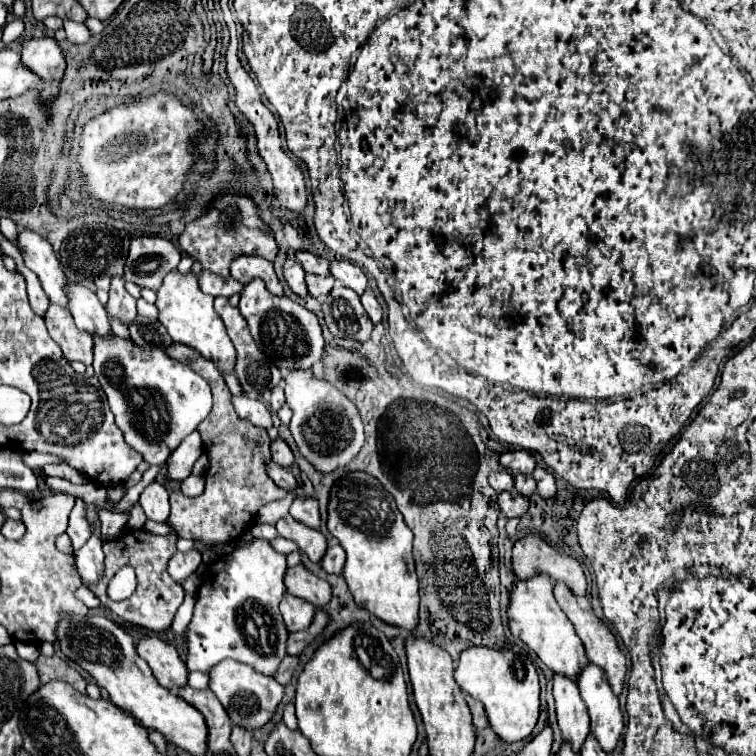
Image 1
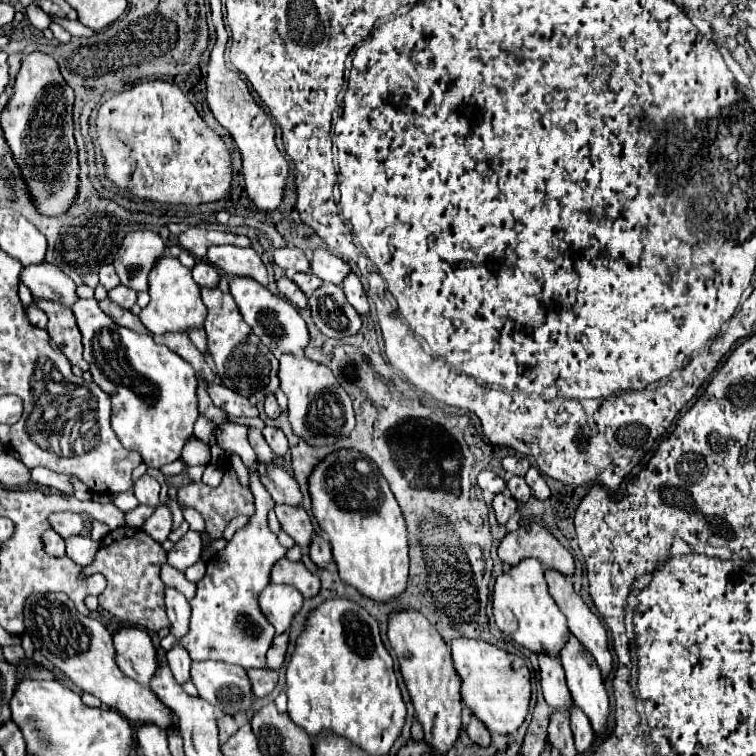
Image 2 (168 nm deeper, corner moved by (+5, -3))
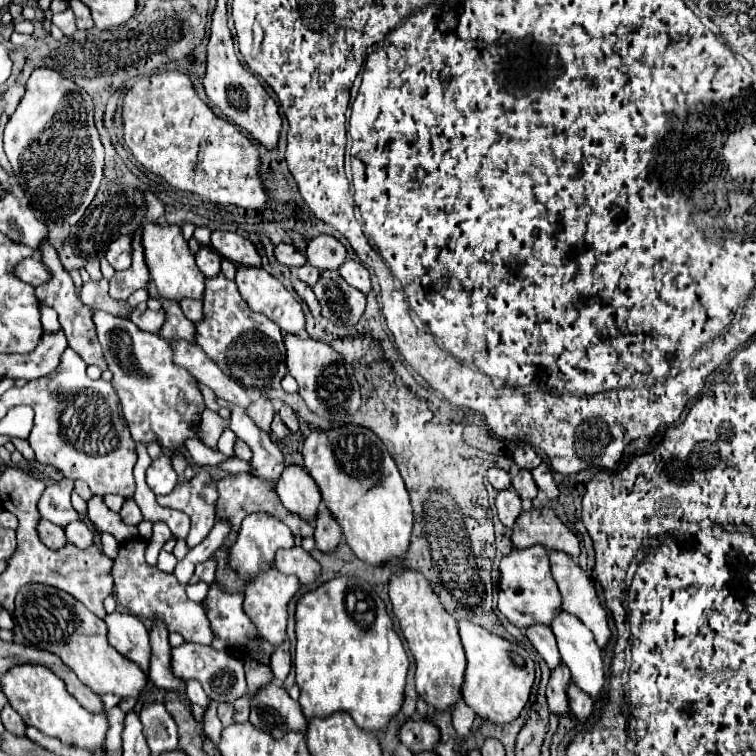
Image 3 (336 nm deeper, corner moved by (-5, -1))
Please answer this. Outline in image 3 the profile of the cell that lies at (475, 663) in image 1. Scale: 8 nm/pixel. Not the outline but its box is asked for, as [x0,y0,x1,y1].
[459,621,535,723]

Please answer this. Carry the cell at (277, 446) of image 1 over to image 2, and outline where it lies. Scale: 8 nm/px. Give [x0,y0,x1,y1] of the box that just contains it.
[263,427,289,457]

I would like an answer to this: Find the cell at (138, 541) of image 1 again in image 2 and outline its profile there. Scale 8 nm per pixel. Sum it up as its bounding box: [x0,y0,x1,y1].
[85,527,171,633]

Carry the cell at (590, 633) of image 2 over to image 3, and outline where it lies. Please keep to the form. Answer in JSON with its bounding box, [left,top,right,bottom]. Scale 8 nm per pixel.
[549,551,611,651]

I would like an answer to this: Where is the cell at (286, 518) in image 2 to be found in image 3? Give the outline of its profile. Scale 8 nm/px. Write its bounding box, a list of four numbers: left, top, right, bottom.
[277,465,321,521]

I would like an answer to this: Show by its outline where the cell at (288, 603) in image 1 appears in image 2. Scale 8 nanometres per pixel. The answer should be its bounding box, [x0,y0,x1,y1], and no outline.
[259,583,303,635]

